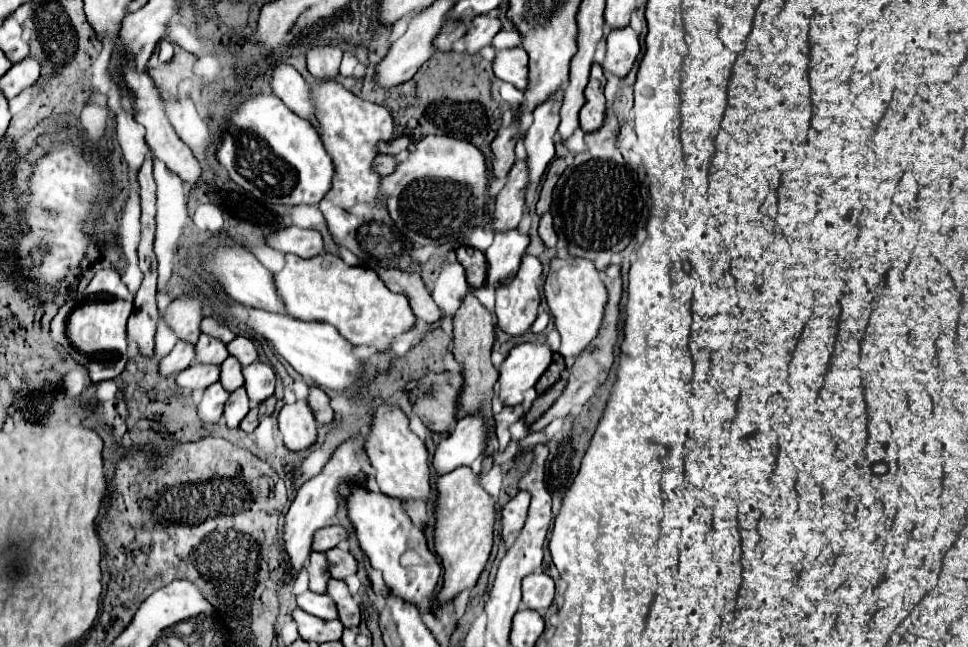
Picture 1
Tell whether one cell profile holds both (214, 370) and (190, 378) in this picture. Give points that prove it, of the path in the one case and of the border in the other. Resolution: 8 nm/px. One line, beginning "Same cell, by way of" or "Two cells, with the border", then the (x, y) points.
Same cell, by way of (211, 375)

